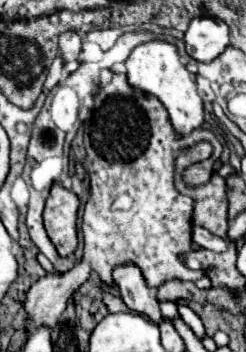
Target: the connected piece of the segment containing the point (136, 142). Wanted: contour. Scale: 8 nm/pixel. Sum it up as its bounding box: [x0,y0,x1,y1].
[24,73,222,327]

